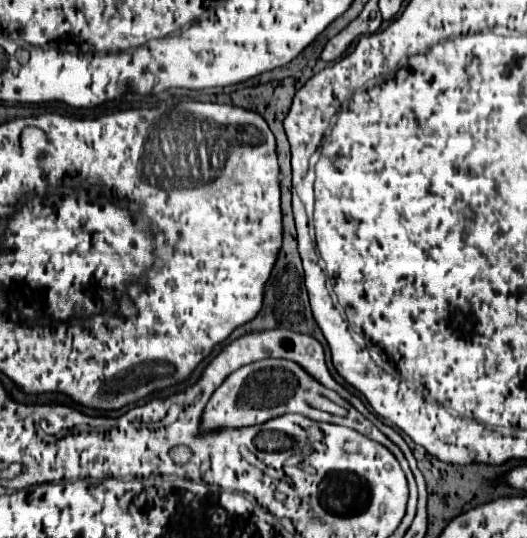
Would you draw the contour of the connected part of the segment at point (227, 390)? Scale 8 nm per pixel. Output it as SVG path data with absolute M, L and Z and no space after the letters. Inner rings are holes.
M274 357L242 365L240 369L236 369L236 373L230 373L224 379L224 383L214 391L214 395L210 397L210 401L208 401L206 409L204 409L202 425L204 425L204 429L260 425L260 423L266 423L272 417L284 415L284 413L300 413L300 415L310 417L314 421L326 421L326 423L346 425L346 427L352 427L352 429L360 431L366 437L372 437L374 441L382 443L388 449L394 445L384 433L378 431L378 427L374 427L370 421L366 421L366 417L362 413L358 413L350 403L346 403L344 399L340 399L338 395L334 395L332 391L328 391L324 385L320 385L300 365L296 365L294 361L284 361L284 359L274 359ZM314 395L322 395L326 399L334 401L336 405L344 407L348 411L348 415L342 417L342 415L334 415L334 413L316 409L314 403L312 403Z

